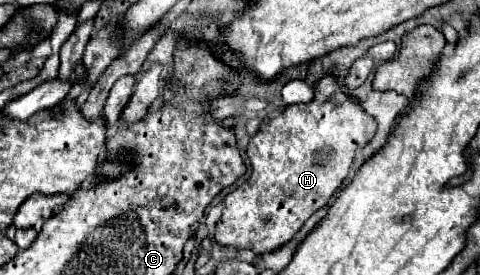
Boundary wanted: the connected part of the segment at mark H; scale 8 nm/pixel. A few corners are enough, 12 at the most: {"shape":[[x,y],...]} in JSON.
{"shape":[[324,76],[250,138],[214,242],[274,252],[376,120]]}

